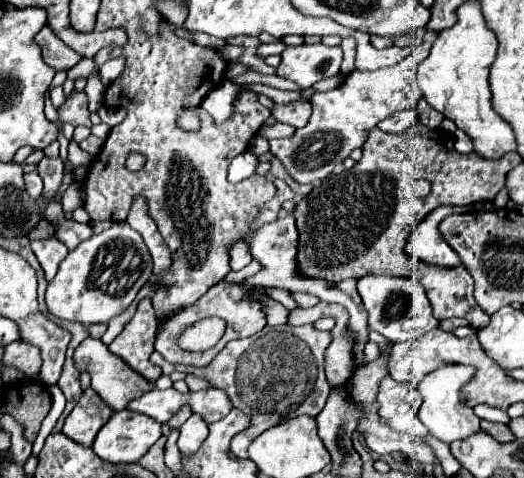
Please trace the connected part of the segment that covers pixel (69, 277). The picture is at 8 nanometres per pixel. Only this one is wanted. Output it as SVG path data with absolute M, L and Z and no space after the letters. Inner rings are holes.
M113 222L111 228L93 234L67 254L57 276L47 286L45 304L47 310L61 320L81 322L85 326L95 322L105 324L135 300L151 274L153 260L139 232L135 232L127 222Z

